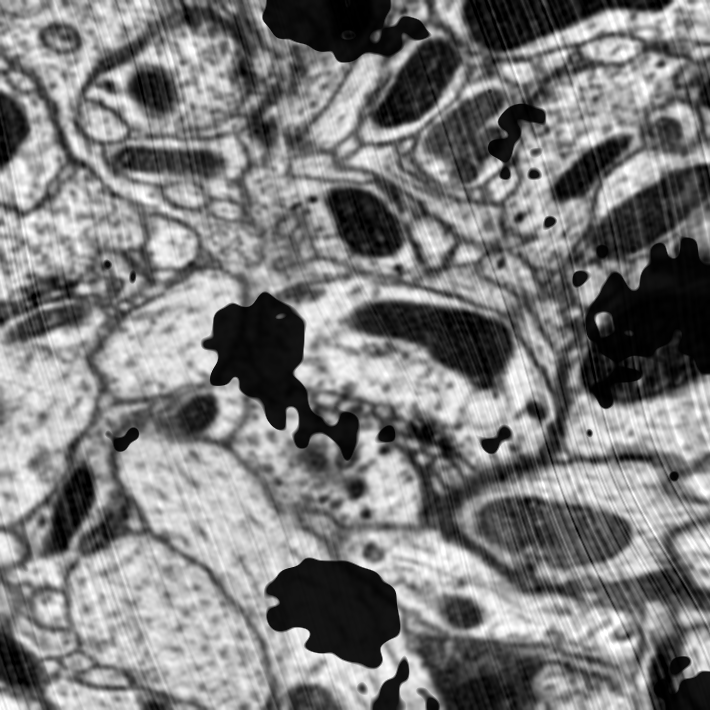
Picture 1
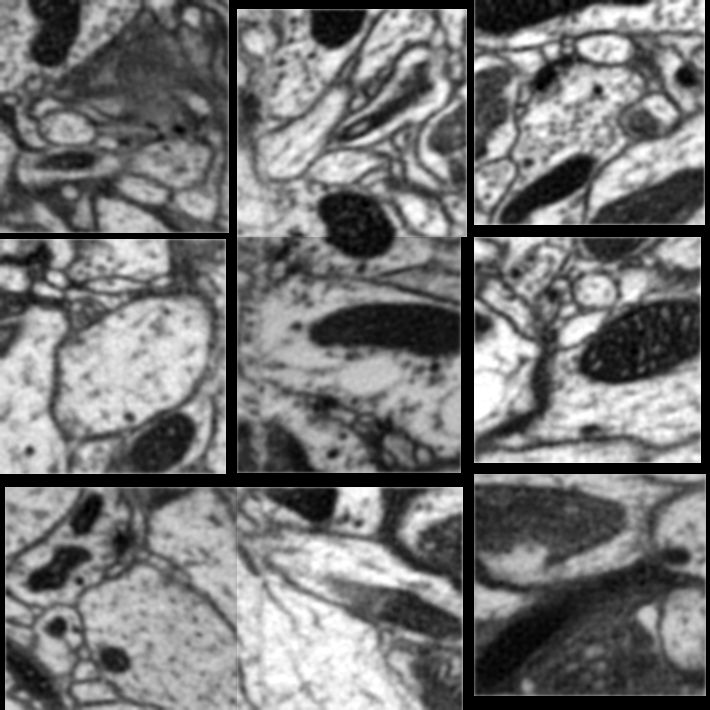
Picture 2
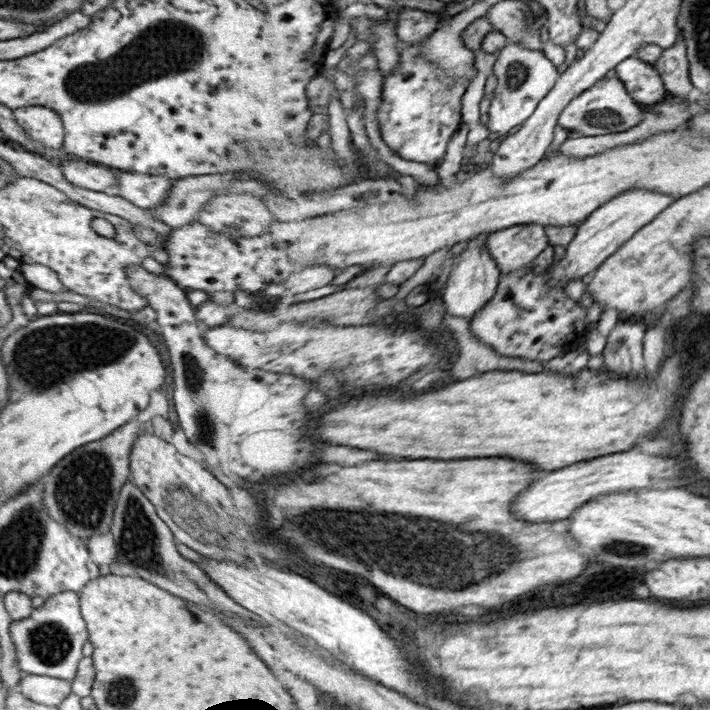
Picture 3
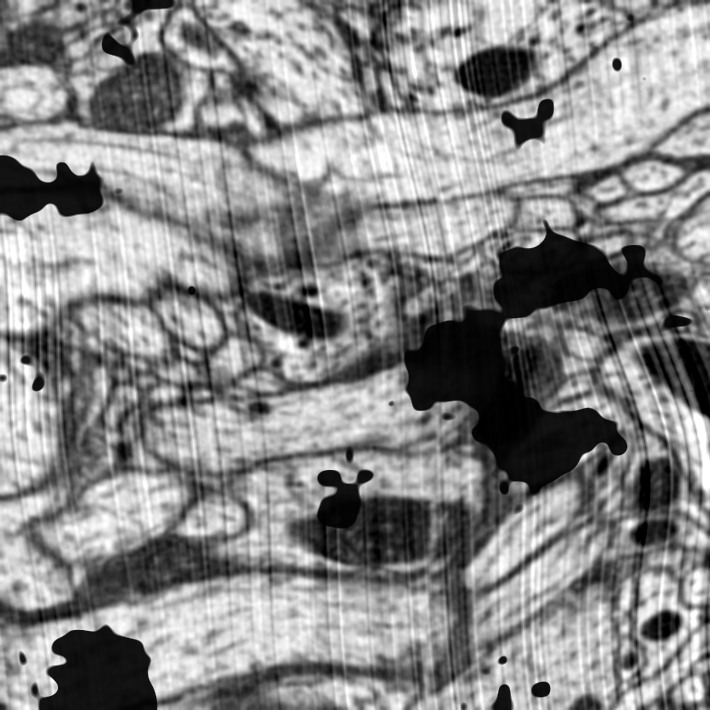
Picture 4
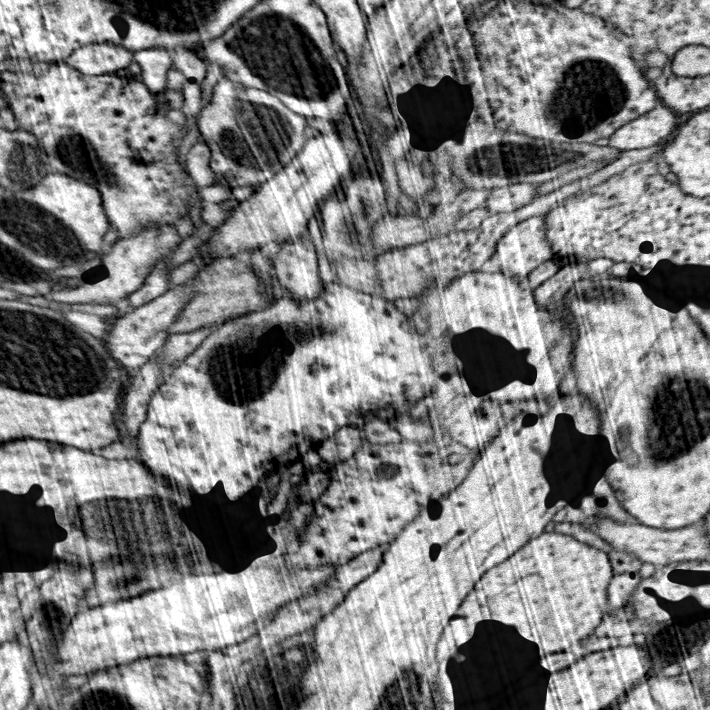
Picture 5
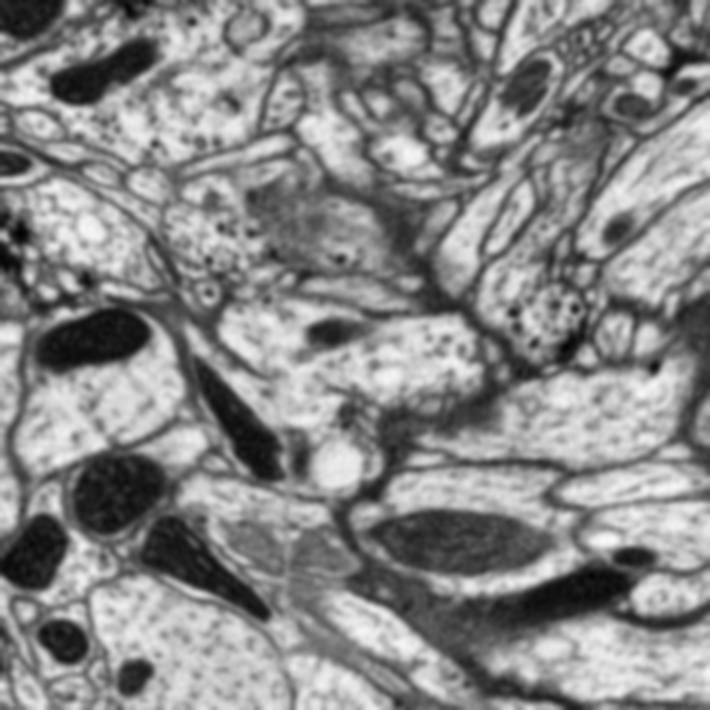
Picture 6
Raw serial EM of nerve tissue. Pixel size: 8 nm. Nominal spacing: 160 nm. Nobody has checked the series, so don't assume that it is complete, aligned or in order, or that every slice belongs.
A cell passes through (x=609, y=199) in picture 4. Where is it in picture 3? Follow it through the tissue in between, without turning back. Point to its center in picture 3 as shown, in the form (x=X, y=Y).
(x=144, y=191)

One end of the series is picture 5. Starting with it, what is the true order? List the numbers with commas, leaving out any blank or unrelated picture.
5, 1, 2, 6, 3, 4

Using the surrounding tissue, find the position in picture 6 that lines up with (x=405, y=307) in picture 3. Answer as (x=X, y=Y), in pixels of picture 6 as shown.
(x=389, y=306)

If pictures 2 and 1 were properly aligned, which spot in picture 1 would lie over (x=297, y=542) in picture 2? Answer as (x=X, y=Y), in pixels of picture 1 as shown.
(x=325, y=520)

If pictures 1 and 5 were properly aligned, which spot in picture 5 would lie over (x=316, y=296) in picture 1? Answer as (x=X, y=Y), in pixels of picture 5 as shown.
(x=397, y=317)

